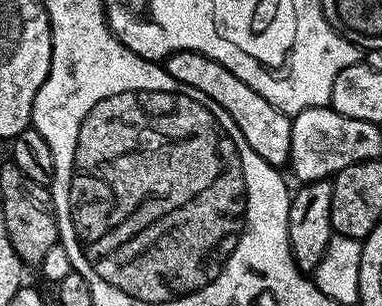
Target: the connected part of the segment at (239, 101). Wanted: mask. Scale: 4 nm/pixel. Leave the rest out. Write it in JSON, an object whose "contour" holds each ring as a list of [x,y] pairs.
{"contour":[[[178,51],[168,55],[165,66],[167,75],[173,77],[176,83],[189,85],[190,90],[198,89],[200,93],[205,93],[206,98],[213,97],[216,107],[220,107],[224,115],[231,118],[242,139],[264,163],[276,169],[288,166],[291,158],[291,119],[273,105],[269,105],[269,101],[265,101],[261,93],[249,89],[249,85],[245,85],[241,77],[229,73],[229,69],[213,61],[213,57],[205,57],[196,51]]]}

